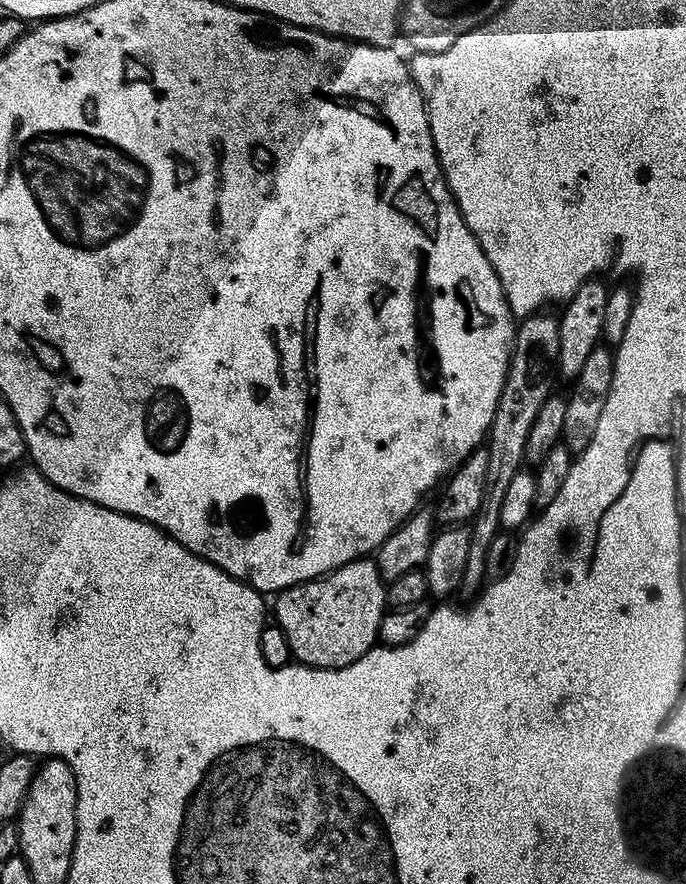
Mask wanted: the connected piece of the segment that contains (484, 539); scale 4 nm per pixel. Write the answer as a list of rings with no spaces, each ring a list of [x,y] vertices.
[[[533,314],[519,321],[516,343],[512,345],[512,360],[508,364],[508,377],[498,398],[492,425],[488,427],[486,447],[490,454],[490,463],[486,466],[486,491],[482,493],[482,506],[478,506],[470,521],[470,558],[466,562],[462,585],[463,591],[472,592],[471,594],[479,593],[485,583],[486,550],[496,533],[501,531],[502,498],[510,487],[514,474],[518,474],[525,467],[526,437],[530,435],[530,426],[538,415],[538,410],[542,410],[542,402],[546,402],[549,396],[553,395],[552,383],[558,380],[560,321],[555,315],[544,315],[548,314]]]

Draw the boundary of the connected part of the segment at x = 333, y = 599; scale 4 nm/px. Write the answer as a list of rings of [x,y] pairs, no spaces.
[[[361,558],[335,568],[327,576],[304,580],[275,597],[276,623],[290,642],[293,657],[309,668],[345,668],[362,658],[378,644],[378,626],[386,611],[386,582],[380,577],[375,559]]]

